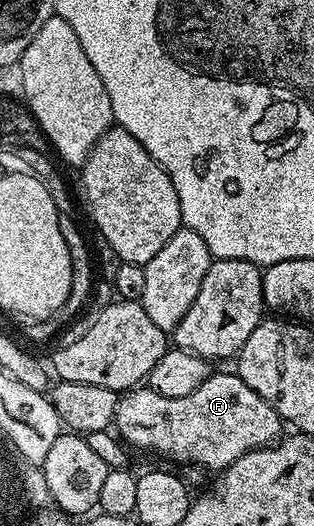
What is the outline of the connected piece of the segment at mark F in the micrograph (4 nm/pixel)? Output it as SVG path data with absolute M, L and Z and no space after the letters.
M234 371L211 372L210 378L200 383L192 395L180 395L180 399L160 395L149 387L123 392L118 399L114 425L117 436L127 446L151 449L162 457L191 461L213 471L226 469L248 451L275 444L284 433L281 415Z

